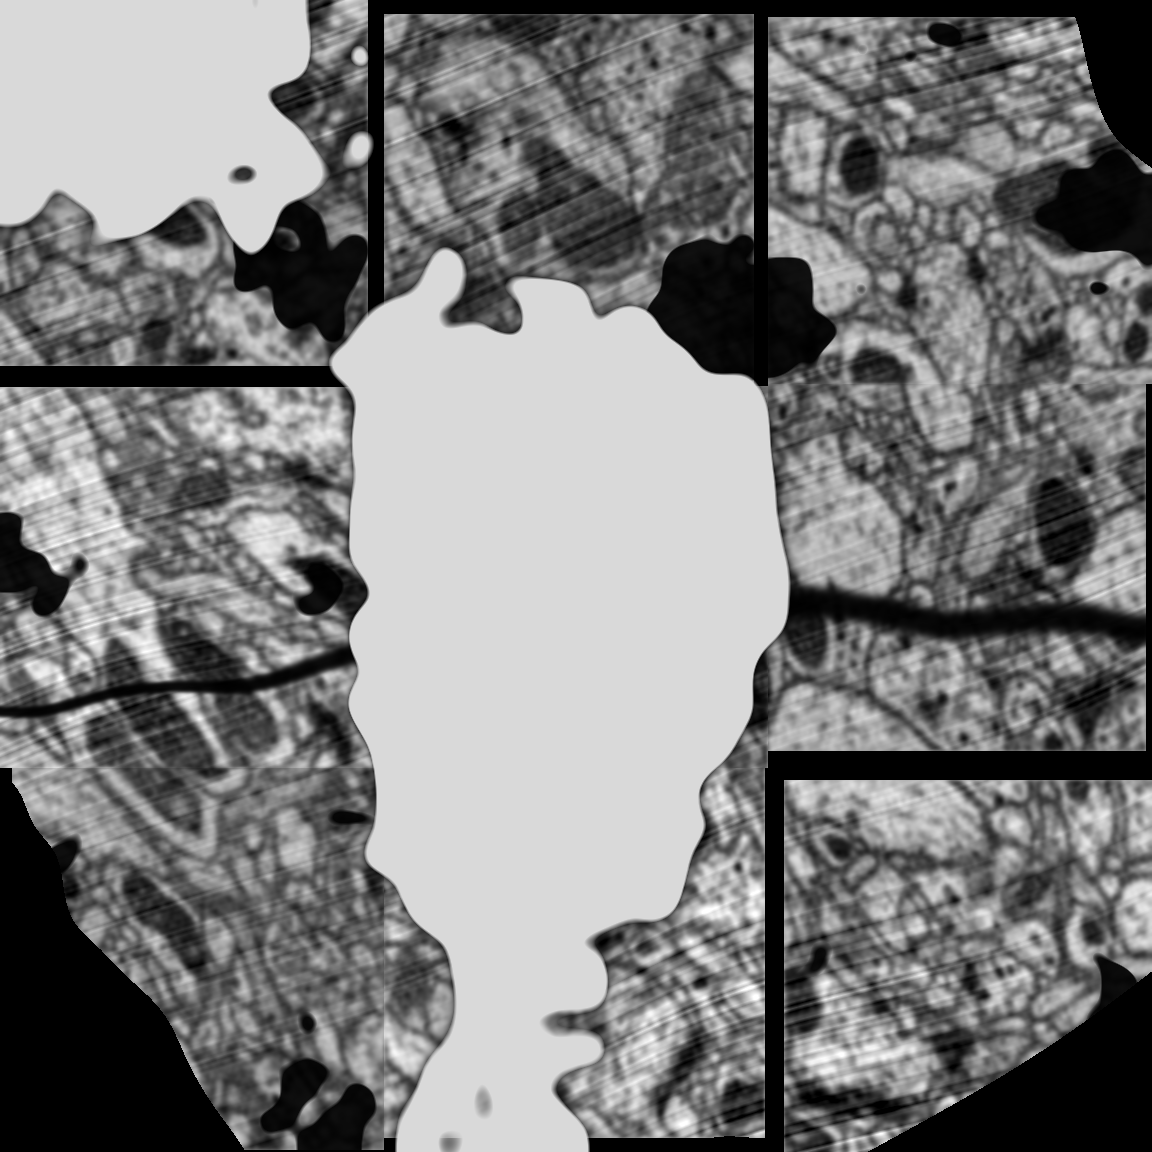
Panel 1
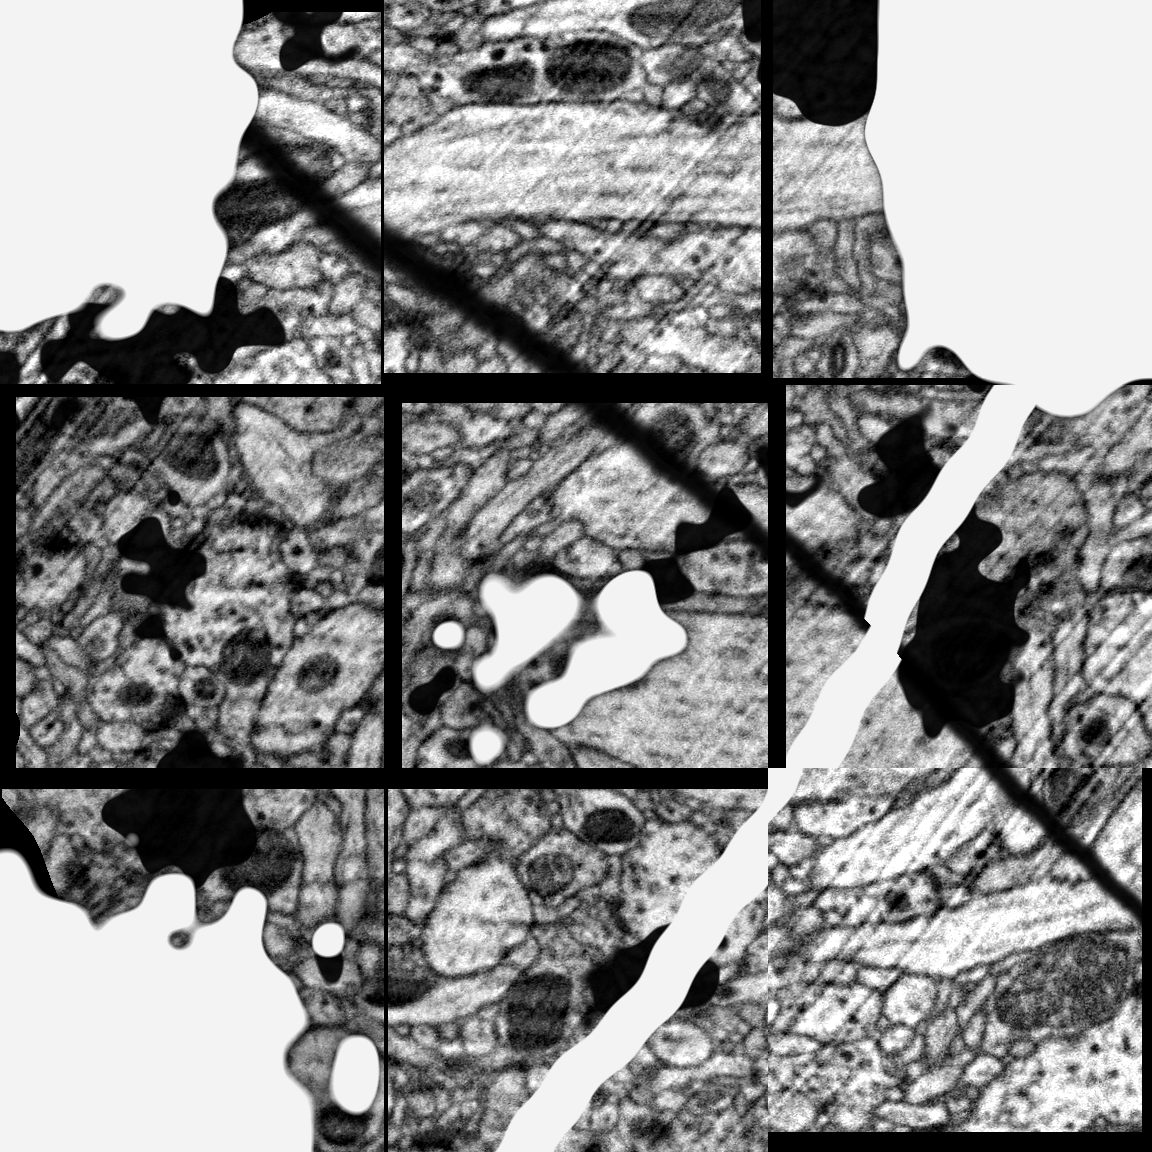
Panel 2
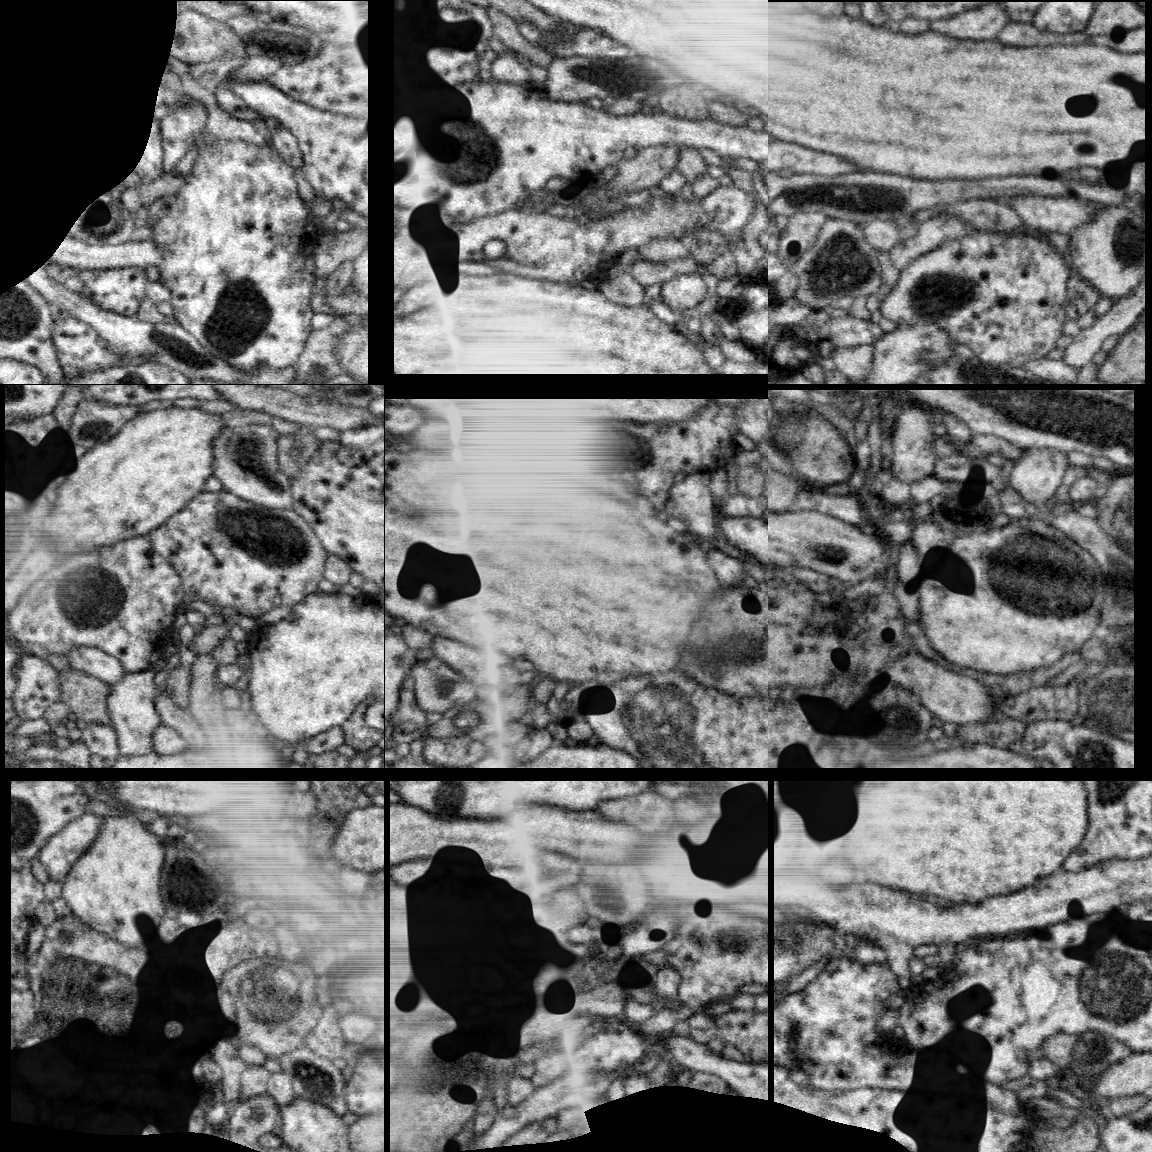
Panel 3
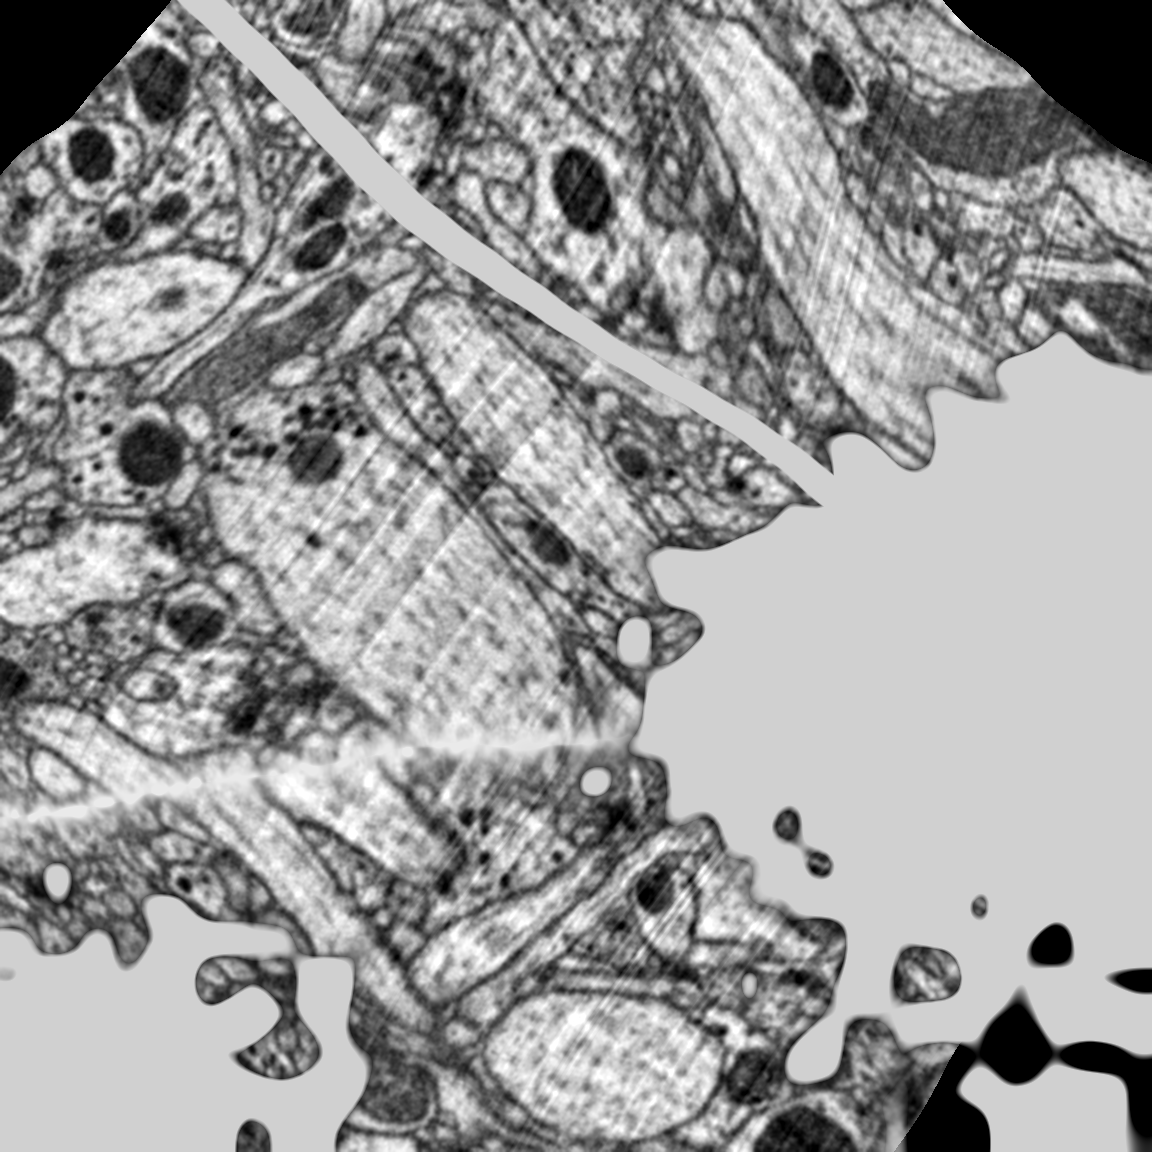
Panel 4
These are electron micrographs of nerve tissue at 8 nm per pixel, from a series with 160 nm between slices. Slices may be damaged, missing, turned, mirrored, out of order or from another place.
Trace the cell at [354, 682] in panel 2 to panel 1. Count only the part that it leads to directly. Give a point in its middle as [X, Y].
[872, 786]

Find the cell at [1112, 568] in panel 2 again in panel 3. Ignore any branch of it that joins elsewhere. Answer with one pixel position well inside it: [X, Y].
[930, 540]

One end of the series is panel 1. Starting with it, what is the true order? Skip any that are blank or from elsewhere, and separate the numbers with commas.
1, 3, 4, 2

